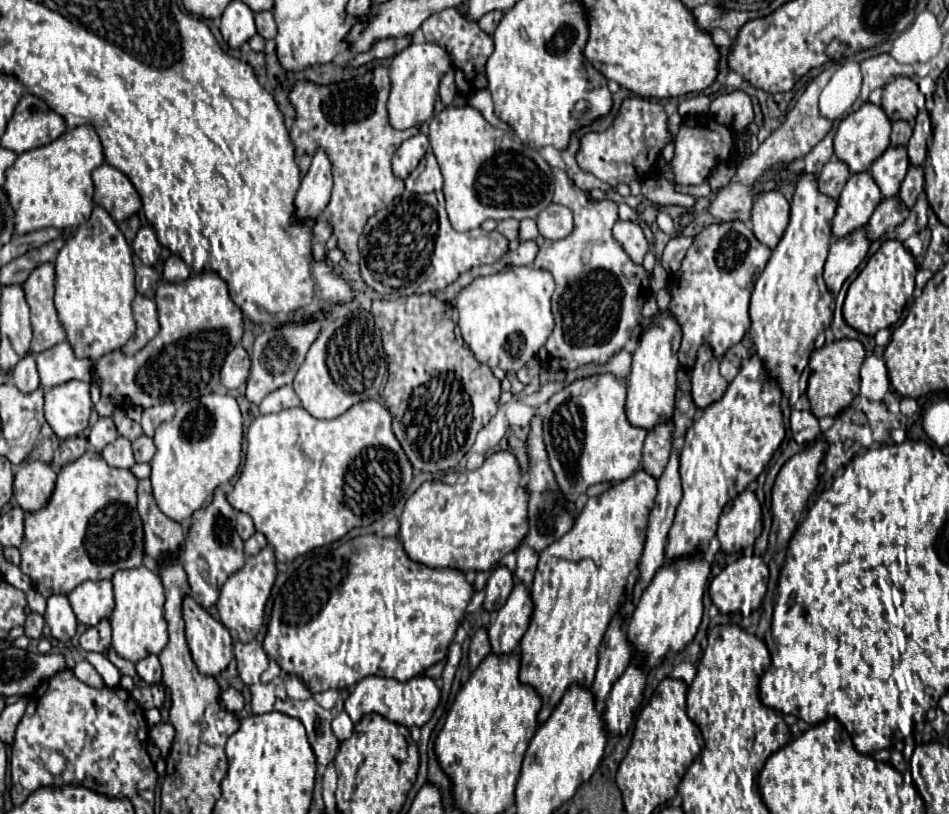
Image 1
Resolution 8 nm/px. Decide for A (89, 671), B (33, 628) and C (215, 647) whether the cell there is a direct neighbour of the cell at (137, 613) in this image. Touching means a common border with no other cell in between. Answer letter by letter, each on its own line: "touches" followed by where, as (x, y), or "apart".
A: apart
B: apart
C: apart

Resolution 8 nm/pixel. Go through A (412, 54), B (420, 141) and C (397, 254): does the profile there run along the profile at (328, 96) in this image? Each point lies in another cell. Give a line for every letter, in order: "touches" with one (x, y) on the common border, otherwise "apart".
A: touches (386, 107)
B: touches (394, 153)
C: touches (371, 216)

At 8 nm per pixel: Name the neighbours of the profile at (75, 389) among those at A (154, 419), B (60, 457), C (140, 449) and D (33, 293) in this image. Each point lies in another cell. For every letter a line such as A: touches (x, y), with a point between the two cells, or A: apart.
A: apart
B: touches (70, 437)
C: apart
D: apart

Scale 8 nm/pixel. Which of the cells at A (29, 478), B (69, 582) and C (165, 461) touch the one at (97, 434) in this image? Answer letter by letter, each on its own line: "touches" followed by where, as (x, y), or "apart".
A: apart
B: touches (94, 449)
C: apart

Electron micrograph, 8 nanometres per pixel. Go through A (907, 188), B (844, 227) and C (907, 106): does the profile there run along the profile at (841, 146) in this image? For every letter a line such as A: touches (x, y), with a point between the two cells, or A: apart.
A: apart
B: touches (861, 172)
C: touches (884, 113)

